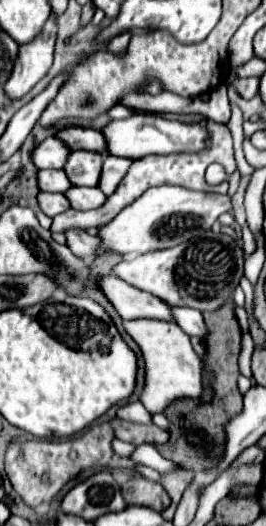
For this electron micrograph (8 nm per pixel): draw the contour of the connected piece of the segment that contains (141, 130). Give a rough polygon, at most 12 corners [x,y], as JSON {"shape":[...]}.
{"shape":[[153,113],[109,121],[107,155],[141,159],[201,151],[203,123]]}

